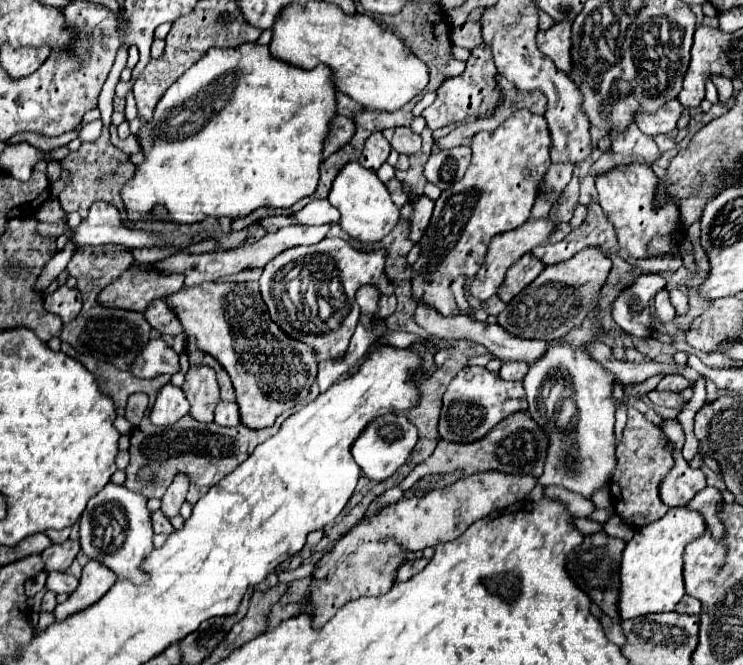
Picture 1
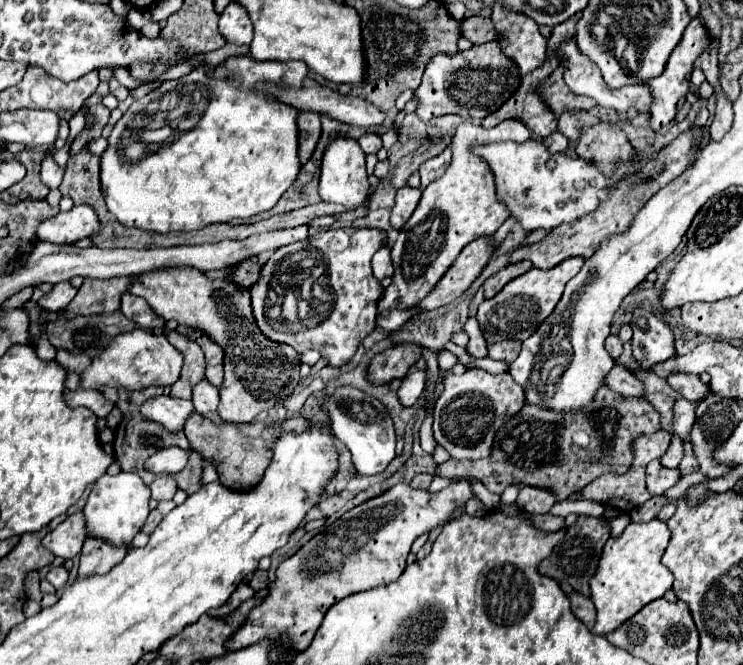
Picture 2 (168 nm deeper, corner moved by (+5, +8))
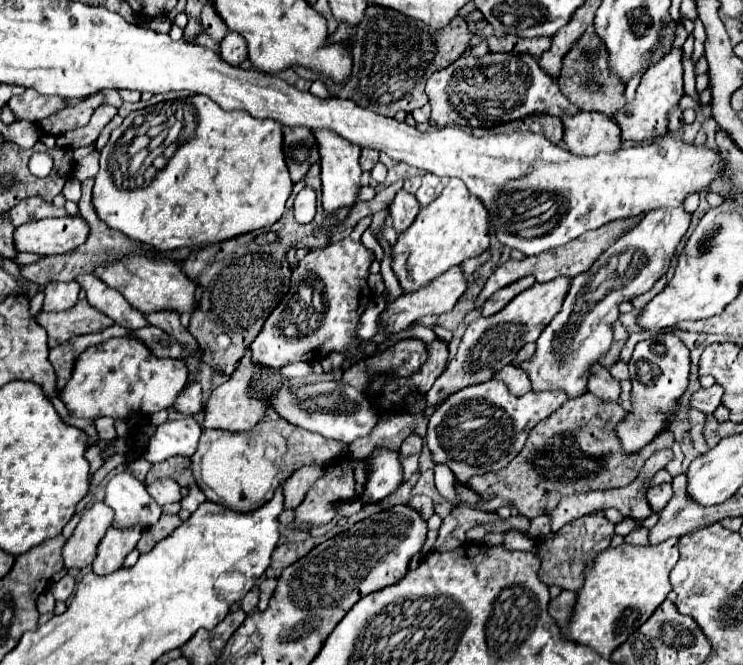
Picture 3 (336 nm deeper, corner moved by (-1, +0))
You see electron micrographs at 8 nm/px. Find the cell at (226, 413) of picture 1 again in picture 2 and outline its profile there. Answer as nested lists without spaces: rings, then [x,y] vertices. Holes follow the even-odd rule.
[[[202,380],[200,384],[194,386],[194,408],[202,414],[206,412],[218,412],[218,404],[220,404],[220,392],[218,388],[214,388],[210,382]]]

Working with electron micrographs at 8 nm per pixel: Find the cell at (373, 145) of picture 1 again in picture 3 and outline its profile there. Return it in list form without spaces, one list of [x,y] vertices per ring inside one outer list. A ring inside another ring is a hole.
[[[362,148],[362,156],[360,156],[360,166],[362,166],[362,170],[364,170],[364,172],[370,172],[376,162],[378,162],[378,150]]]

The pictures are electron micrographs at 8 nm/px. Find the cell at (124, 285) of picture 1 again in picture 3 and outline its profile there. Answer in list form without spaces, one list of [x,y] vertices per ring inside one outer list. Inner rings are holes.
[[[78,300],[70,310],[40,312],[36,316],[36,322],[46,328],[50,348],[70,340],[72,336],[100,332],[114,324],[108,316],[96,312],[86,300]]]

